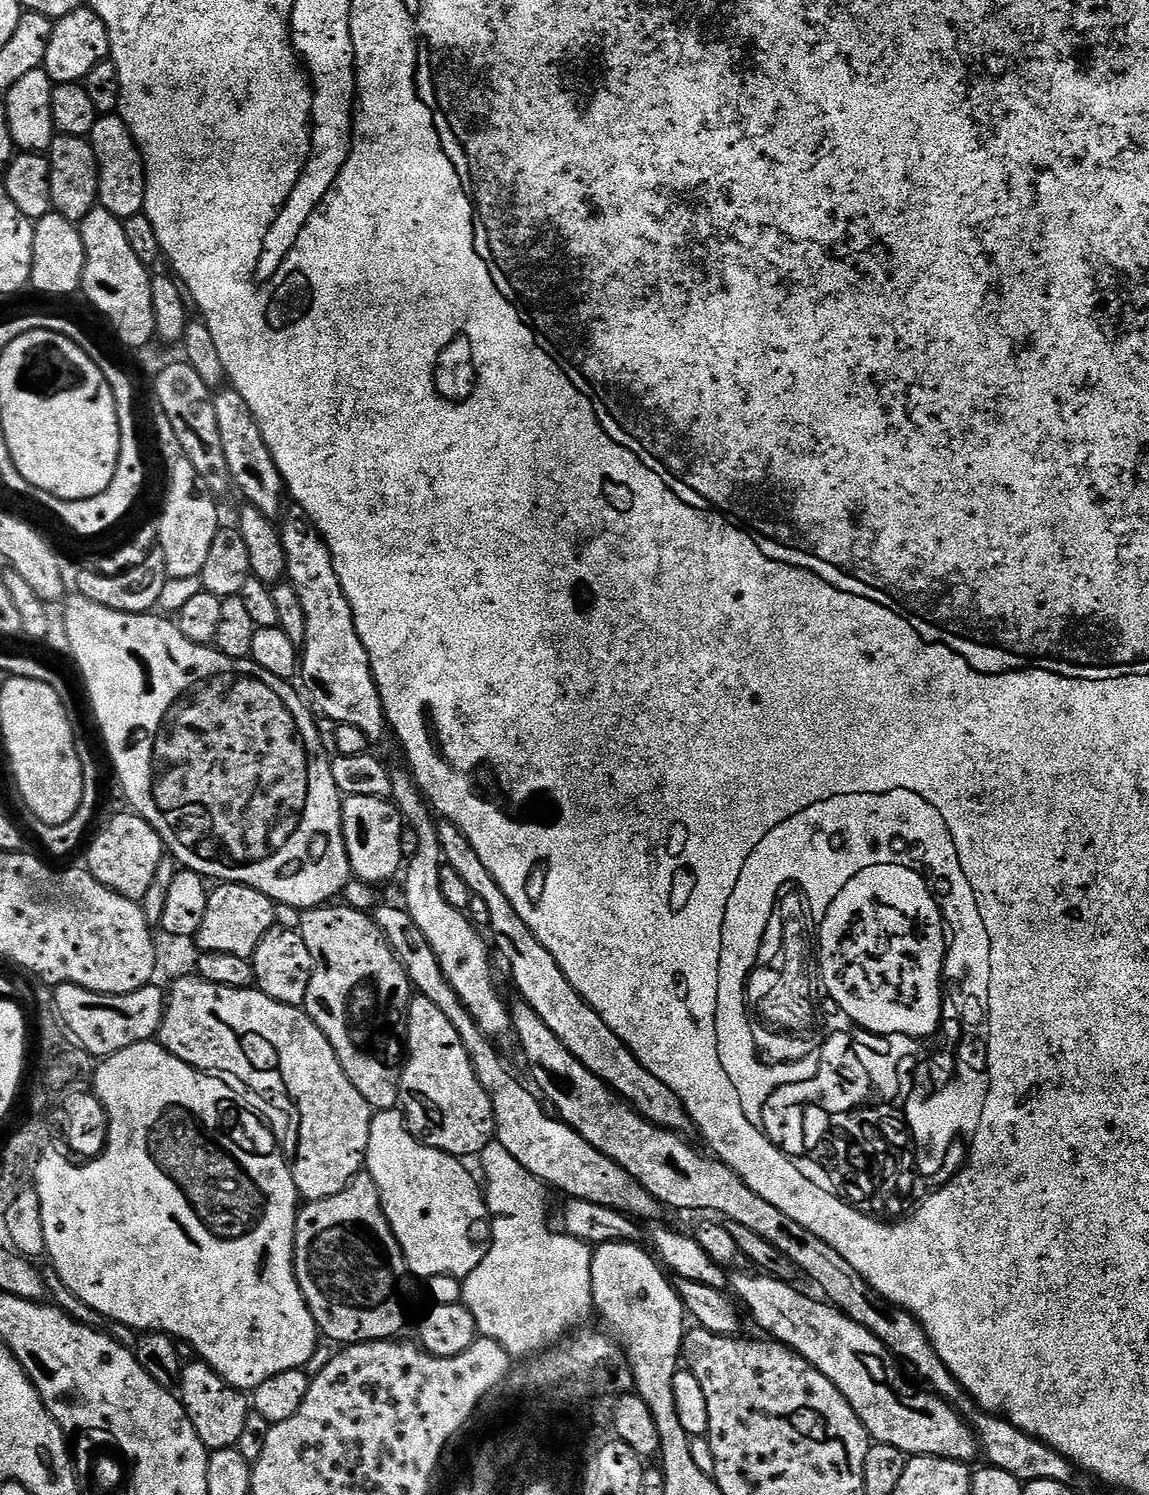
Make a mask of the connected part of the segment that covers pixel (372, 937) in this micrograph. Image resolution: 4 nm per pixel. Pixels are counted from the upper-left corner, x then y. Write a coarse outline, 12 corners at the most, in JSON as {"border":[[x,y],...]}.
{"border":[[307,909],[302,1007],[396,1108],[414,989],[367,911]]}

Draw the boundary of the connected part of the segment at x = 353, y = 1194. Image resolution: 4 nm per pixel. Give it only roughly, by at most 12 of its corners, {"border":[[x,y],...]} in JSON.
{"border":[[366,1170],[299,1209],[298,1286],[337,1345],[401,1335],[408,1263]]}

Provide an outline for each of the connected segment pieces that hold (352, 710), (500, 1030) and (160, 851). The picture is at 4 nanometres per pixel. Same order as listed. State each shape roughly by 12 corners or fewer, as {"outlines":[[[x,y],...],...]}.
{"outlines":[[[303,510],[279,525],[302,602],[307,699],[370,742],[388,715],[330,550]],[[411,771],[390,799],[418,846],[403,907],[490,1038],[512,1032],[481,929],[442,898],[438,820]],[[125,810],[88,848],[87,871],[143,901],[164,840]]]}

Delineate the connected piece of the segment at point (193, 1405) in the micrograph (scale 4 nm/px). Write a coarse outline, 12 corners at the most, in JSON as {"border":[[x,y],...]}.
{"border":[[209,1364],[180,1369],[180,1402],[205,1448],[234,1448],[249,1397]]}

